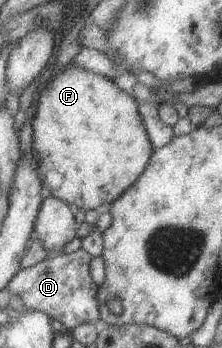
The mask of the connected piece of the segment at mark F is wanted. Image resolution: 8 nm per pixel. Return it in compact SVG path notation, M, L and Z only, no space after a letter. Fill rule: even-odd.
M68 63L46 82L37 103L32 151L49 194L84 211L100 211L123 196L147 170L155 148L139 101L105 74Z

